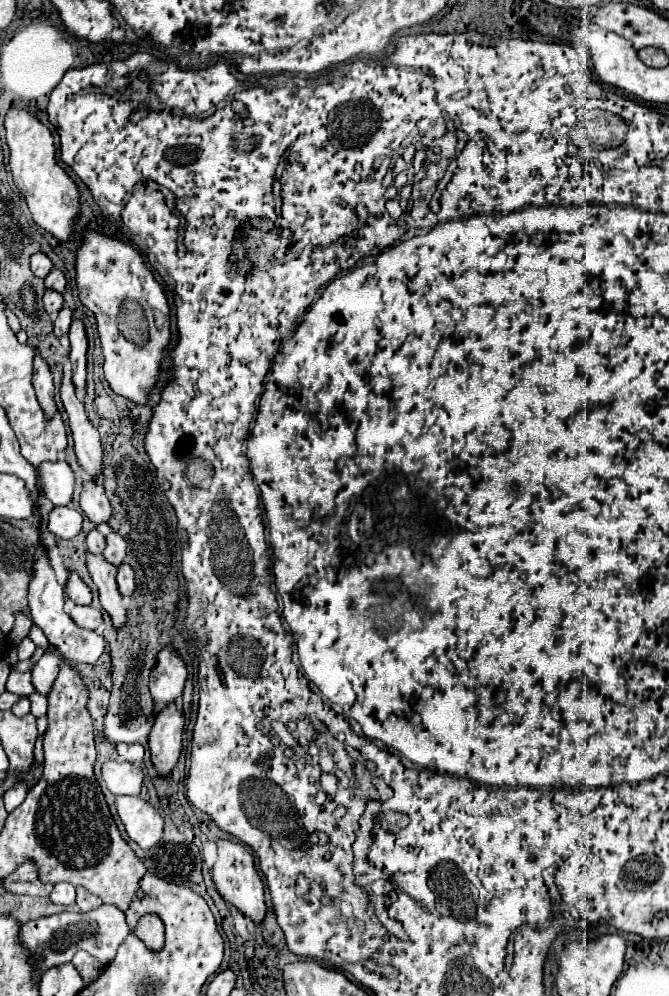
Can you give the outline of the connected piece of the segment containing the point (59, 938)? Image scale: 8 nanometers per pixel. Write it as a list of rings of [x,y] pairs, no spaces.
[[[102,904],[100,908],[86,912],[86,914],[62,912],[62,914],[54,914],[48,918],[38,918],[38,920],[26,922],[20,926],[18,940],[28,948],[30,962],[34,964],[36,980],[40,980],[46,970],[60,966],[64,962],[70,962],[78,950],[86,950],[86,952],[94,954],[100,962],[108,964],[116,956],[118,946],[122,944],[122,940],[128,934],[130,934],[130,928],[124,920],[124,912],[120,912],[114,906]]]

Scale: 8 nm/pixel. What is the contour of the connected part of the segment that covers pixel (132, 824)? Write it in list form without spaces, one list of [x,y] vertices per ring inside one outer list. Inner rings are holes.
[[[116,796],[116,810],[126,834],[142,850],[150,850],[162,838],[164,820],[150,802],[138,796]]]

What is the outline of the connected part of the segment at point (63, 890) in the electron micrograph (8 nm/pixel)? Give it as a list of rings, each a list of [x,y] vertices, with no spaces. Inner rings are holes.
[[[60,882],[54,886],[52,894],[50,894],[50,900],[54,904],[60,904],[60,906],[74,906],[74,886],[68,884],[68,882]]]

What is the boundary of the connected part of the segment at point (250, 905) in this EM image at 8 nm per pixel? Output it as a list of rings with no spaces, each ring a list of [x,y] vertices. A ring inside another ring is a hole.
[[[218,840],[218,860],[212,868],[212,878],[216,882],[218,892],[240,912],[250,916],[254,922],[262,922],[266,914],[266,904],[264,904],[264,884],[254,868],[254,858],[252,854],[238,842],[232,840]]]

